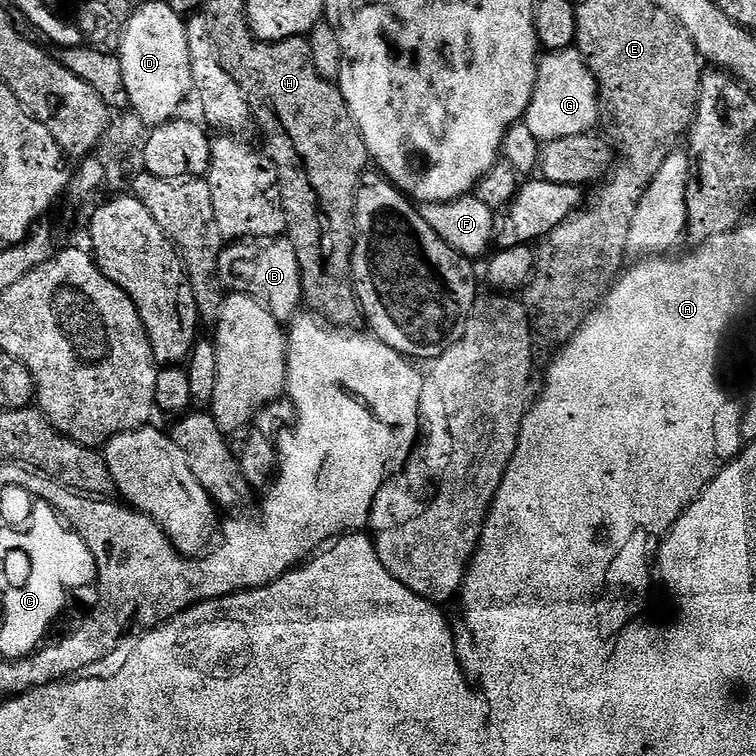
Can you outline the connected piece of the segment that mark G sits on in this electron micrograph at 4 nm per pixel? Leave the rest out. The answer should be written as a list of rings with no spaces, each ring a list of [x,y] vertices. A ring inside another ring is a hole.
[[[575,50],[548,52],[536,65],[534,94],[526,110],[523,124],[534,134],[541,145],[570,135],[587,136],[592,127],[602,120],[600,89],[592,71],[584,65],[584,59]]]

